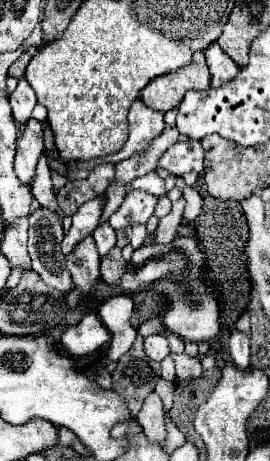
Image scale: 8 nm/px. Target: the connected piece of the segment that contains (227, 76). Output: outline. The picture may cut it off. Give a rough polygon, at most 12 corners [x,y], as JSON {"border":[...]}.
{"border":[[219,44],[205,50],[211,68],[211,88],[219,88],[239,74]]}

